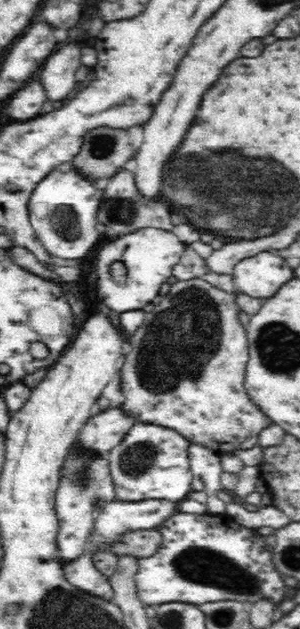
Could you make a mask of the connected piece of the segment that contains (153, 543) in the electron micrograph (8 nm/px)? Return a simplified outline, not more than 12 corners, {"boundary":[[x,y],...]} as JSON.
{"boundary":[[158,528],[125,534],[110,549],[117,556],[155,555],[162,543]]}

